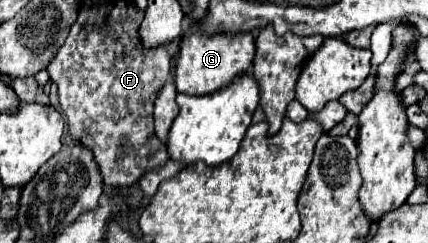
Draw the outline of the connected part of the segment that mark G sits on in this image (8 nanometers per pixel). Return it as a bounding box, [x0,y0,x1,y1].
[175,30,255,96]

